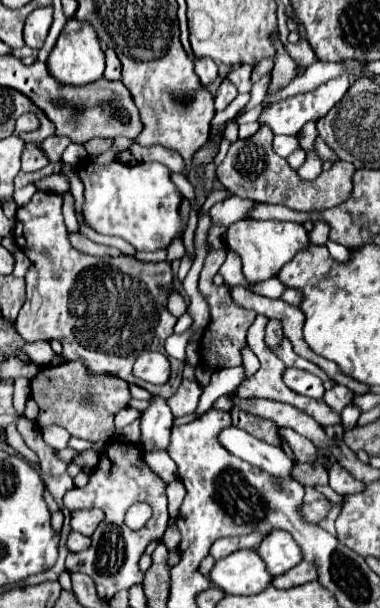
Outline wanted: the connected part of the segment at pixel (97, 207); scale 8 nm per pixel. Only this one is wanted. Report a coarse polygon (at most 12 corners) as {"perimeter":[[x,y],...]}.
{"perimeter":[[158,162],[80,164],[84,216],[136,250],[186,228]]}

